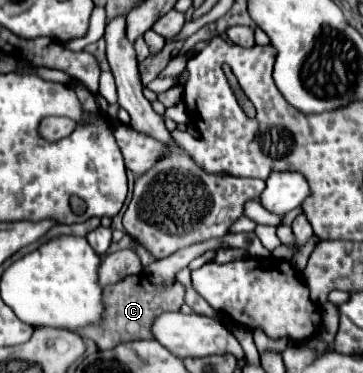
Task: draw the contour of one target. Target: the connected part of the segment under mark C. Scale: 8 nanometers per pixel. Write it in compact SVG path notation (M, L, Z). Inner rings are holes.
M128 275L120 279L114 285L108 285L104 289L106 299L106 315L104 323L100 327L86 327L78 331L82 337L90 337L96 341L96 345L104 351L110 347L116 347L124 341L136 341L136 339L152 339L152 325L154 319L166 311L180 311L184 303L184 285L180 281L174 281L172 285L154 285L146 275Z

